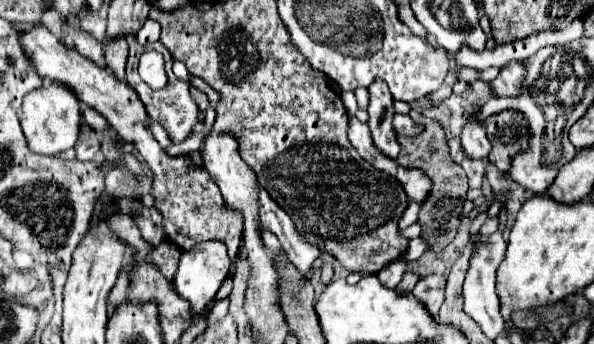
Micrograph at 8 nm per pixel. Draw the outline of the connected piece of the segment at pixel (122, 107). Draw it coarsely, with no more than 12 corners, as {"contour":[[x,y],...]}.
{"contour":[[49,30],[21,38],[41,78],[75,90],[153,172],[165,238],[221,238],[235,262],[243,214],[205,168],[169,156],[135,90]]}

